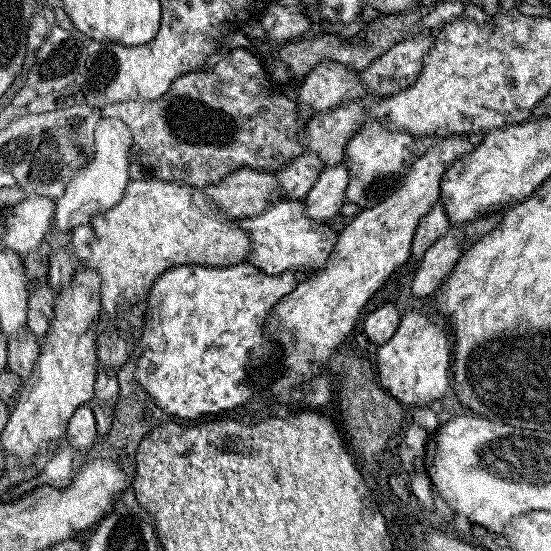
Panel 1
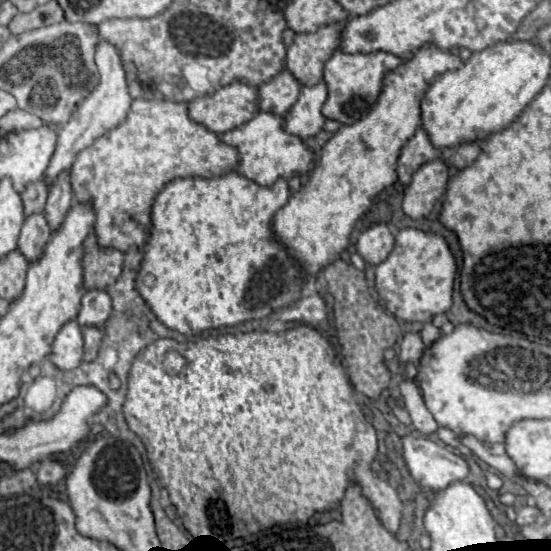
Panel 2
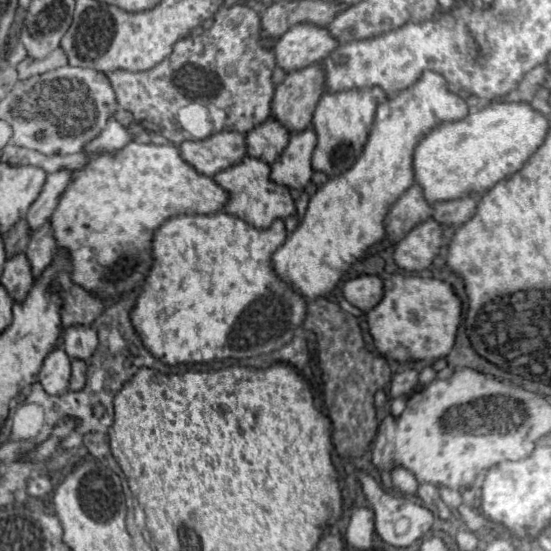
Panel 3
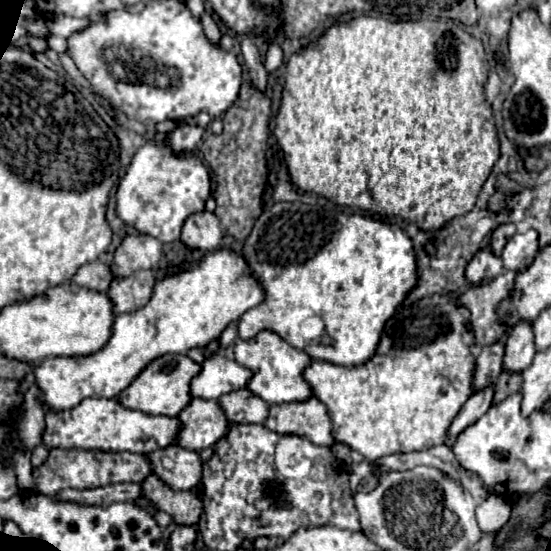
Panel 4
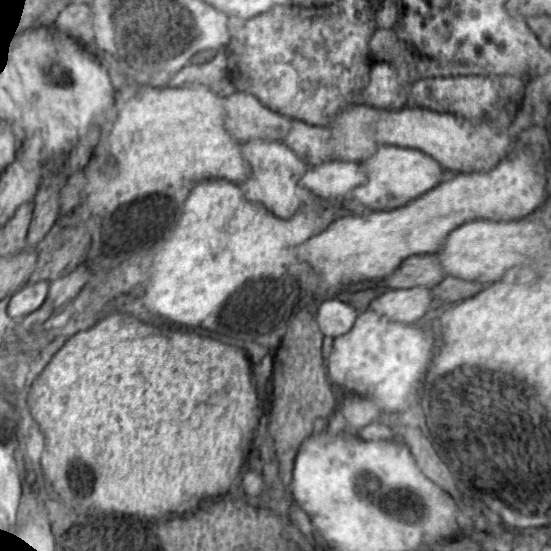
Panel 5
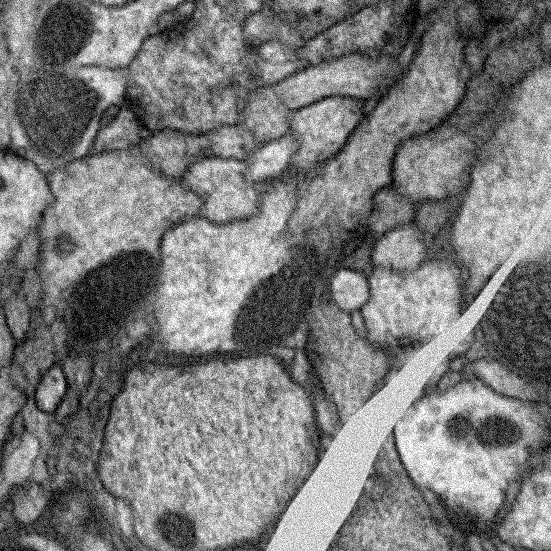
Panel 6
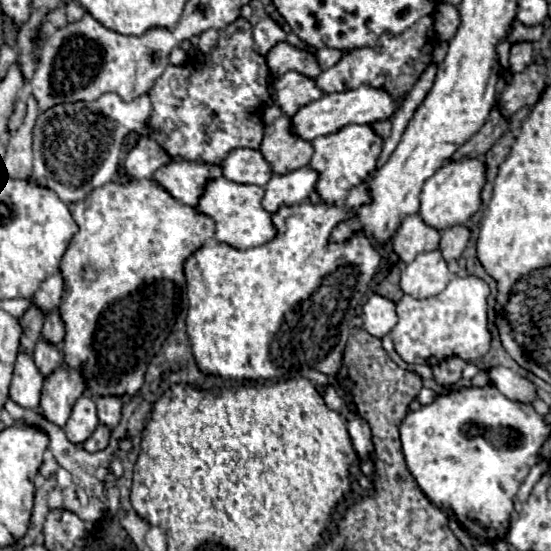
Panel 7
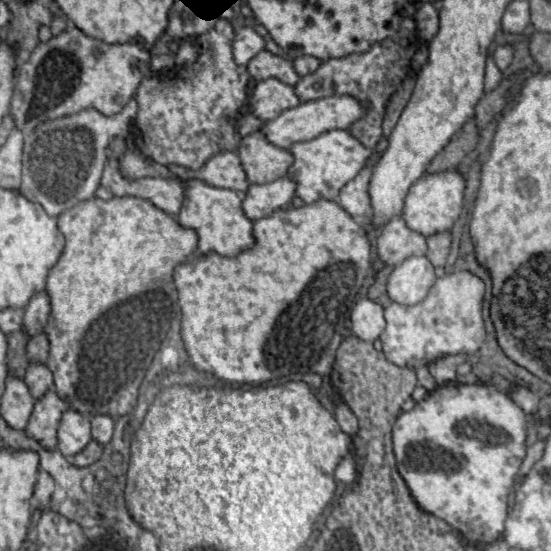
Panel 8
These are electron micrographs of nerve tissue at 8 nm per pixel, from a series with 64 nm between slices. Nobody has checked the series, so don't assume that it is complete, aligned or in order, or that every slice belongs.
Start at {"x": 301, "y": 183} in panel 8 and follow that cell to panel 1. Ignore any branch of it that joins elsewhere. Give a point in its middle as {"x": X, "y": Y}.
{"x": 381, "y": 159}

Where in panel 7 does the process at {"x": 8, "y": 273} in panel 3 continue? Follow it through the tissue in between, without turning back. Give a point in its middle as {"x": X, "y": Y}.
{"x": 46, "y": 358}

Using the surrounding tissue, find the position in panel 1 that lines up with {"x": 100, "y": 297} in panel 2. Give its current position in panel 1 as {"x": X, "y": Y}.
{"x": 109, "y": 384}

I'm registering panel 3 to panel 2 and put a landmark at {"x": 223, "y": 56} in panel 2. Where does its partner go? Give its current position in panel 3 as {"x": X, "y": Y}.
{"x": 219, "y": 101}

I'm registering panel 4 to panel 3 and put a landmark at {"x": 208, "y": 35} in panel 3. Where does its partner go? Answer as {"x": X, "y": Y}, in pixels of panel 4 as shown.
{"x": 245, "y": 532}

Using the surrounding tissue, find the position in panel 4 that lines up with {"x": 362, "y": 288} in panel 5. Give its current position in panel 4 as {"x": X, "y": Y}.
{"x": 180, "y": 265}

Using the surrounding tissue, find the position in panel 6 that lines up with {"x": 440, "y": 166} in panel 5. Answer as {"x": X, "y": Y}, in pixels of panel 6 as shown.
{"x": 359, "y": 100}

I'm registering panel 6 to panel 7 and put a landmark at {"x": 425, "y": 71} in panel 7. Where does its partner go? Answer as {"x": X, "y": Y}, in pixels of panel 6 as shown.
{"x": 402, "y": 49}

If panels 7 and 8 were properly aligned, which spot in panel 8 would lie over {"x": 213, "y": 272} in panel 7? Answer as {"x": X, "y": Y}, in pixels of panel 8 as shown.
{"x": 202, "y": 278}

